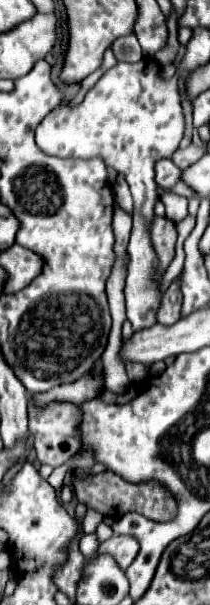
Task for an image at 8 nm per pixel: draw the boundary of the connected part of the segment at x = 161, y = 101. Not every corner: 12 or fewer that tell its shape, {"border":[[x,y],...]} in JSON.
{"border":[[115,64],[35,130],[59,158],[123,174],[135,214],[125,286],[133,330],[161,302],[149,224],[155,162],[185,132],[177,78]]}

